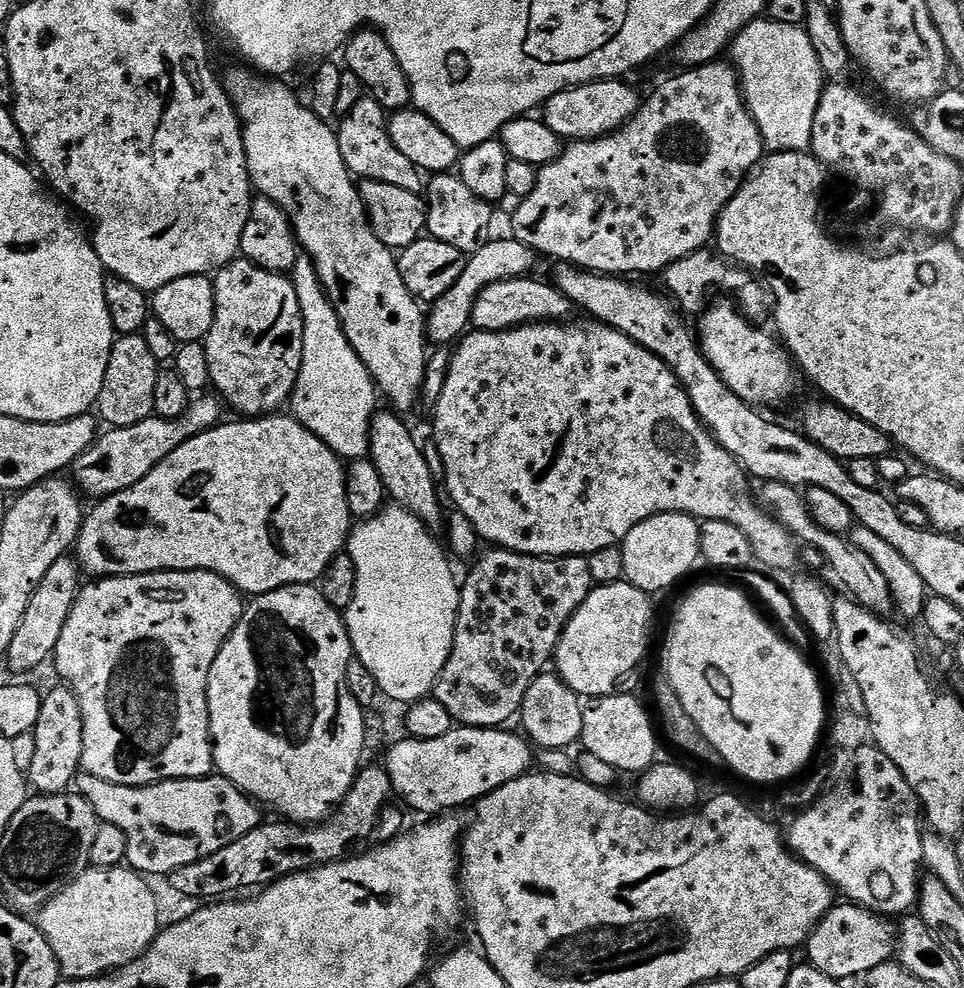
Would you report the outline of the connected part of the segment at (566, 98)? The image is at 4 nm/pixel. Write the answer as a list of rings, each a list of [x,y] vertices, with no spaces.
[[[620,78],[595,80],[593,84],[579,84],[577,88],[567,88],[554,94],[542,106],[544,124],[550,126],[550,130],[554,130],[554,134],[558,134],[564,142],[597,140],[600,136],[618,131],[636,115],[642,103],[642,96],[624,82]]]

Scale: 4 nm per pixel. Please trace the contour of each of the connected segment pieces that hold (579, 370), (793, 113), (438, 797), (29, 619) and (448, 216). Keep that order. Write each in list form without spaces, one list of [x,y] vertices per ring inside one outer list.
[[[541,322],[539,324],[521,324],[519,328],[509,328],[507,332],[481,332],[472,330],[455,345],[452,352],[452,365],[444,377],[442,394],[434,405],[436,421],[432,428],[436,431],[436,448],[440,451],[440,460],[444,463],[442,484],[448,487],[452,495],[455,511],[460,512],[474,526],[481,541],[489,540],[489,545],[509,548],[512,552],[521,552],[527,556],[587,556],[591,552],[606,550],[623,545],[626,534],[634,530],[646,518],[654,518],[667,512],[681,512],[694,516],[697,520],[717,520],[730,522],[738,526],[742,534],[750,540],[753,557],[765,564],[763,567],[777,568],[788,572],[798,564],[798,544],[792,533],[786,531],[769,512],[767,512],[748,493],[749,477],[740,463],[715,440],[703,422],[696,416],[694,406],[680,385],[680,379],[671,372],[650,350],[635,344],[626,334],[614,330],[609,324],[587,322]]]
[[[761,18],[747,24],[730,45],[731,63],[738,77],[744,105],[754,118],[769,153],[806,152],[812,146],[812,126],[818,108],[820,94],[826,87],[826,77],[821,71],[818,55],[811,46],[803,27],[795,24],[779,24],[770,18]]]
[[[454,726],[442,738],[430,738],[429,740],[413,740],[405,738],[391,745],[392,783],[397,797],[401,796],[416,812],[421,812],[421,817],[436,818],[441,814],[448,814],[451,808],[460,808],[463,804],[475,805],[480,797],[498,790],[506,782],[517,780],[529,771],[532,764],[532,752],[534,748],[523,735],[511,736],[504,732],[503,727],[498,728],[466,728]]]
[[[71,555],[58,558],[58,562],[46,570],[46,578],[38,582],[38,590],[34,590],[30,606],[26,606],[22,622],[18,622],[18,630],[14,630],[14,638],[6,657],[10,671],[32,674],[42,662],[51,661],[55,657],[58,638],[62,638],[62,626],[66,626],[66,618],[70,618],[70,610],[82,587],[80,576],[82,569]]]
[[[459,174],[433,175],[430,184],[431,187],[426,192],[427,235],[433,240],[446,242],[446,246],[454,246],[454,250],[462,250],[466,254],[482,250],[482,246],[487,244],[493,235],[493,205],[487,200],[478,198],[462,182]]]

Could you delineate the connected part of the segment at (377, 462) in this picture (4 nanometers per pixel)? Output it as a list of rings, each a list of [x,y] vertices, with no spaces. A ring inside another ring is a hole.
[[[377,411],[372,417],[372,429],[368,435],[368,450],[372,465],[382,474],[384,491],[389,497],[392,496],[399,507],[404,508],[410,514],[414,514],[429,530],[441,527],[446,512],[440,509],[440,496],[436,493],[438,488],[438,476],[432,473],[428,460],[424,457],[422,449],[416,445],[412,432],[403,424],[401,417],[395,411]]]

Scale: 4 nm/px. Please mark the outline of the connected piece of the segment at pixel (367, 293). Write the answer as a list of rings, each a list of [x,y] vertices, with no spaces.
[[[240,66],[237,72],[223,73],[222,83],[236,106],[236,115],[240,117],[240,126],[244,129],[244,149],[253,189],[266,199],[273,200],[288,216],[299,247],[316,266],[324,293],[330,298],[342,322],[350,346],[354,346],[358,358],[362,358],[383,399],[385,396],[397,413],[405,414],[422,400],[424,371],[430,352],[426,312],[421,301],[406,290],[394,252],[383,245],[371,229],[368,214],[360,200],[360,189],[342,158],[333,125],[327,120],[319,120],[311,107],[305,101],[303,104],[279,79],[265,78]]]

